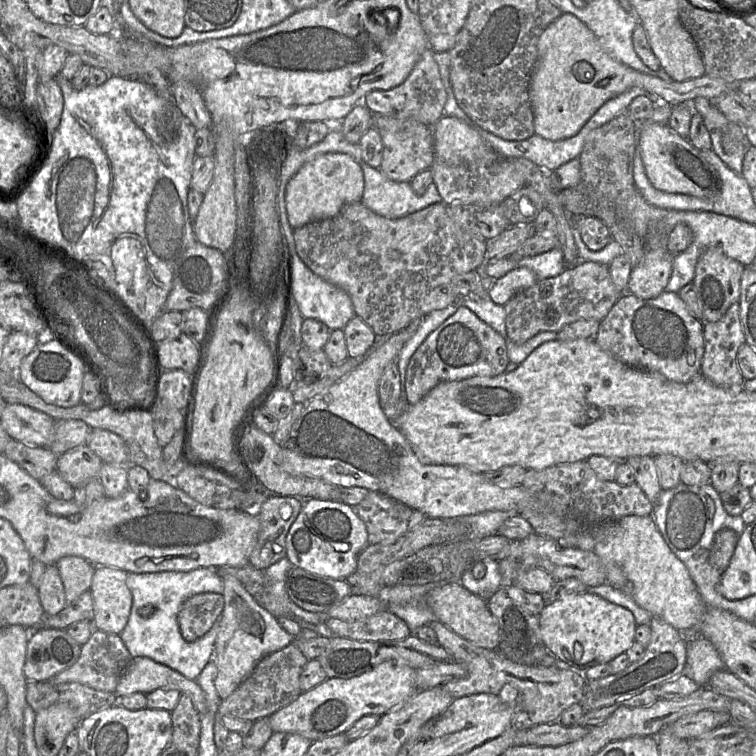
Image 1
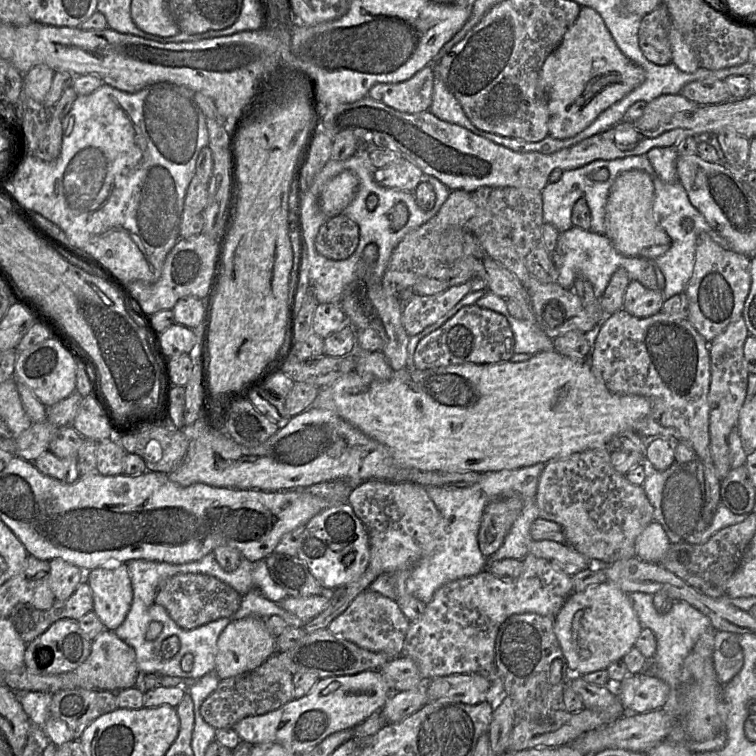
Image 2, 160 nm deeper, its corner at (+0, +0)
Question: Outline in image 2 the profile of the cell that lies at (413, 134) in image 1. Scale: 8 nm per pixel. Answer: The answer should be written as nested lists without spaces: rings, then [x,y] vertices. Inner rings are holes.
[[[406,158],[380,169],[374,169],[374,181],[385,188],[413,193],[424,173]]]

